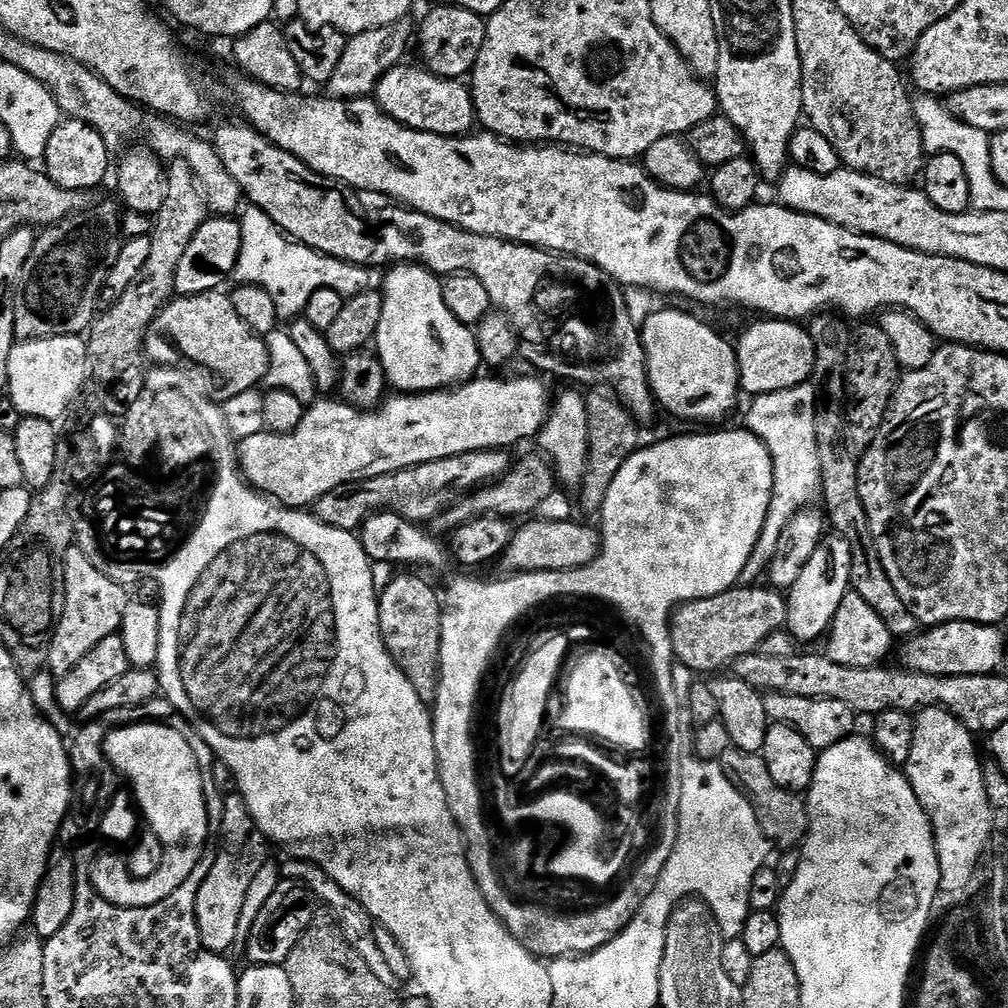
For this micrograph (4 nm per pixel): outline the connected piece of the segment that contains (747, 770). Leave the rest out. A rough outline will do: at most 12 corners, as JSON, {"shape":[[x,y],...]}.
{"shape":[[761,753],[718,762],[780,850],[803,845],[808,806],[778,786]]}

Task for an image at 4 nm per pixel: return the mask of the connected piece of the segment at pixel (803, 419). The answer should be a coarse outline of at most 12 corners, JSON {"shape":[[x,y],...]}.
{"shape":[[816,385],[751,401],[770,450],[770,510],[743,579],[765,575],[794,514],[820,491]]}

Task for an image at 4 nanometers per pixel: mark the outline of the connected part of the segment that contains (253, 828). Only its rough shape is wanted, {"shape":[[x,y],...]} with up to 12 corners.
{"shape":[[239,794],[225,795],[220,853],[198,890],[206,950],[242,936],[242,902],[270,844]]}

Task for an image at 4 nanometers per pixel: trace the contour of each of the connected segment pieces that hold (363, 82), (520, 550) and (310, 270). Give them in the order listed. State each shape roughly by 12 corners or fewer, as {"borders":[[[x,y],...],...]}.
{"borders":[[[405,18],[348,37],[326,92],[368,98],[405,59],[414,24]],[[529,519],[498,560],[508,574],[578,570],[600,533]],[[260,208],[239,222],[235,279],[281,321],[314,290],[369,291],[367,267],[299,244]]]}

